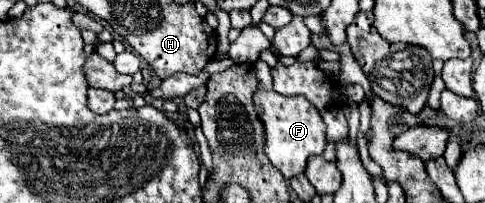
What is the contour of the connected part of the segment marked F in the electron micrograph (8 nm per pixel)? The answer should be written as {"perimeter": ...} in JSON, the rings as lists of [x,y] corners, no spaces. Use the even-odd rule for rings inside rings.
{"perimeter":[[[256,61],[256,75],[260,79],[260,85],[264,89],[256,91],[254,95],[254,107],[256,113],[260,115],[264,127],[266,127],[266,155],[272,161],[272,165],[286,177],[294,177],[304,173],[306,161],[310,155],[320,155],[326,147],[326,125],[312,103],[304,97],[282,97],[272,91],[272,77],[270,77],[270,67],[264,61]]]}

